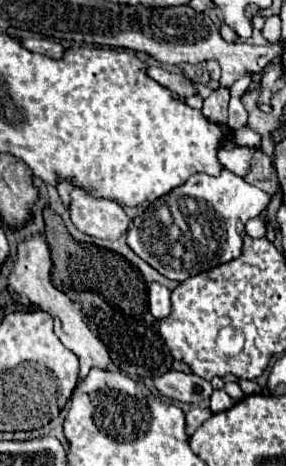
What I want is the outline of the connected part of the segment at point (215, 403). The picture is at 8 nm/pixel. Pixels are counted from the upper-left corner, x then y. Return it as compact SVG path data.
M220 389L220 391L214 391L212 393L212 397L210 397L210 409L214 411L214 413L218 413L218 411L226 411L226 409L230 409L234 405L234 401Z

